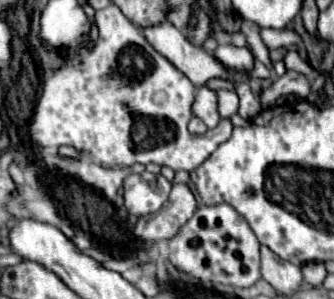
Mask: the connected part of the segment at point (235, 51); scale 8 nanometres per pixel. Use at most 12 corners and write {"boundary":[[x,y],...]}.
{"boundary":[[218,44],[214,56],[228,68],[254,66],[252,52],[230,44]]}

